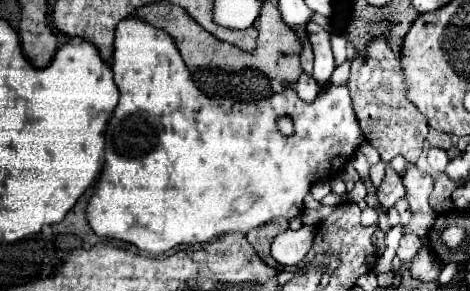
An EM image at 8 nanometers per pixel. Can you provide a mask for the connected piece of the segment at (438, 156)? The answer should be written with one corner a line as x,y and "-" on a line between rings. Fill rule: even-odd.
432,147
432,149
428,151
428,159
432,161
432,169
440,169
440,171
444,171
446,165
448,165
448,161
450,161
448,151
438,149
438,147

